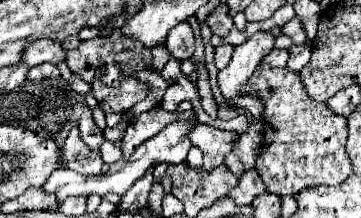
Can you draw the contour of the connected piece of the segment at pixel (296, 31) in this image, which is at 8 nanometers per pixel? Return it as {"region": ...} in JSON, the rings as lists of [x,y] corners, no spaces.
{"region":[[[292,18],[290,22],[286,22],[282,26],[282,34],[288,36],[292,40],[292,44],[304,44],[306,42],[304,40],[304,28],[302,28],[300,20],[296,20],[296,18]]]}

